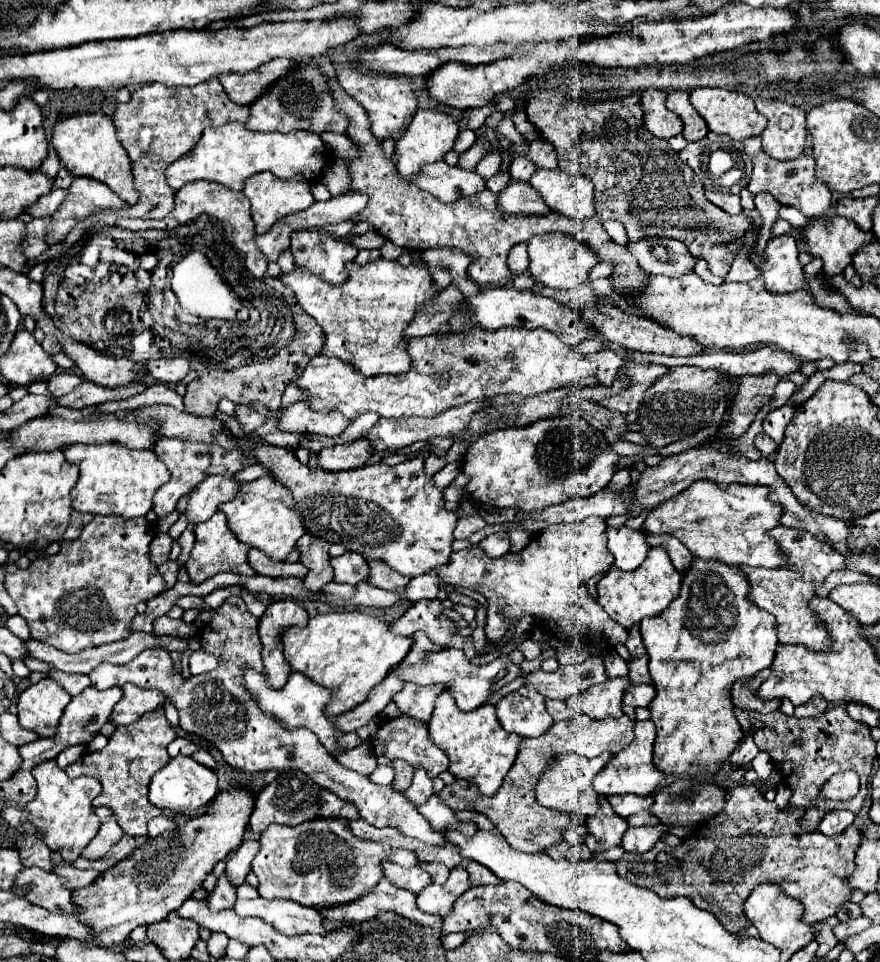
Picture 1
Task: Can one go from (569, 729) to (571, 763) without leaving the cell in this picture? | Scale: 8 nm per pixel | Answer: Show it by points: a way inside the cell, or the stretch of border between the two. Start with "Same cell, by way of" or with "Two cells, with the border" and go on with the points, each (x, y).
Two cells, with the border (558, 810), (542, 806), (536, 798), (536, 786), (539, 784), (542, 774), (553, 765), (558, 756), (578, 753), (587, 757), (596, 757), (603, 753)

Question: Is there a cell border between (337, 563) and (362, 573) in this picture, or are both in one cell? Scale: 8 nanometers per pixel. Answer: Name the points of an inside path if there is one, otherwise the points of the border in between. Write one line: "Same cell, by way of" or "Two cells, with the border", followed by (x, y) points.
Same cell, by way of (357, 577)

